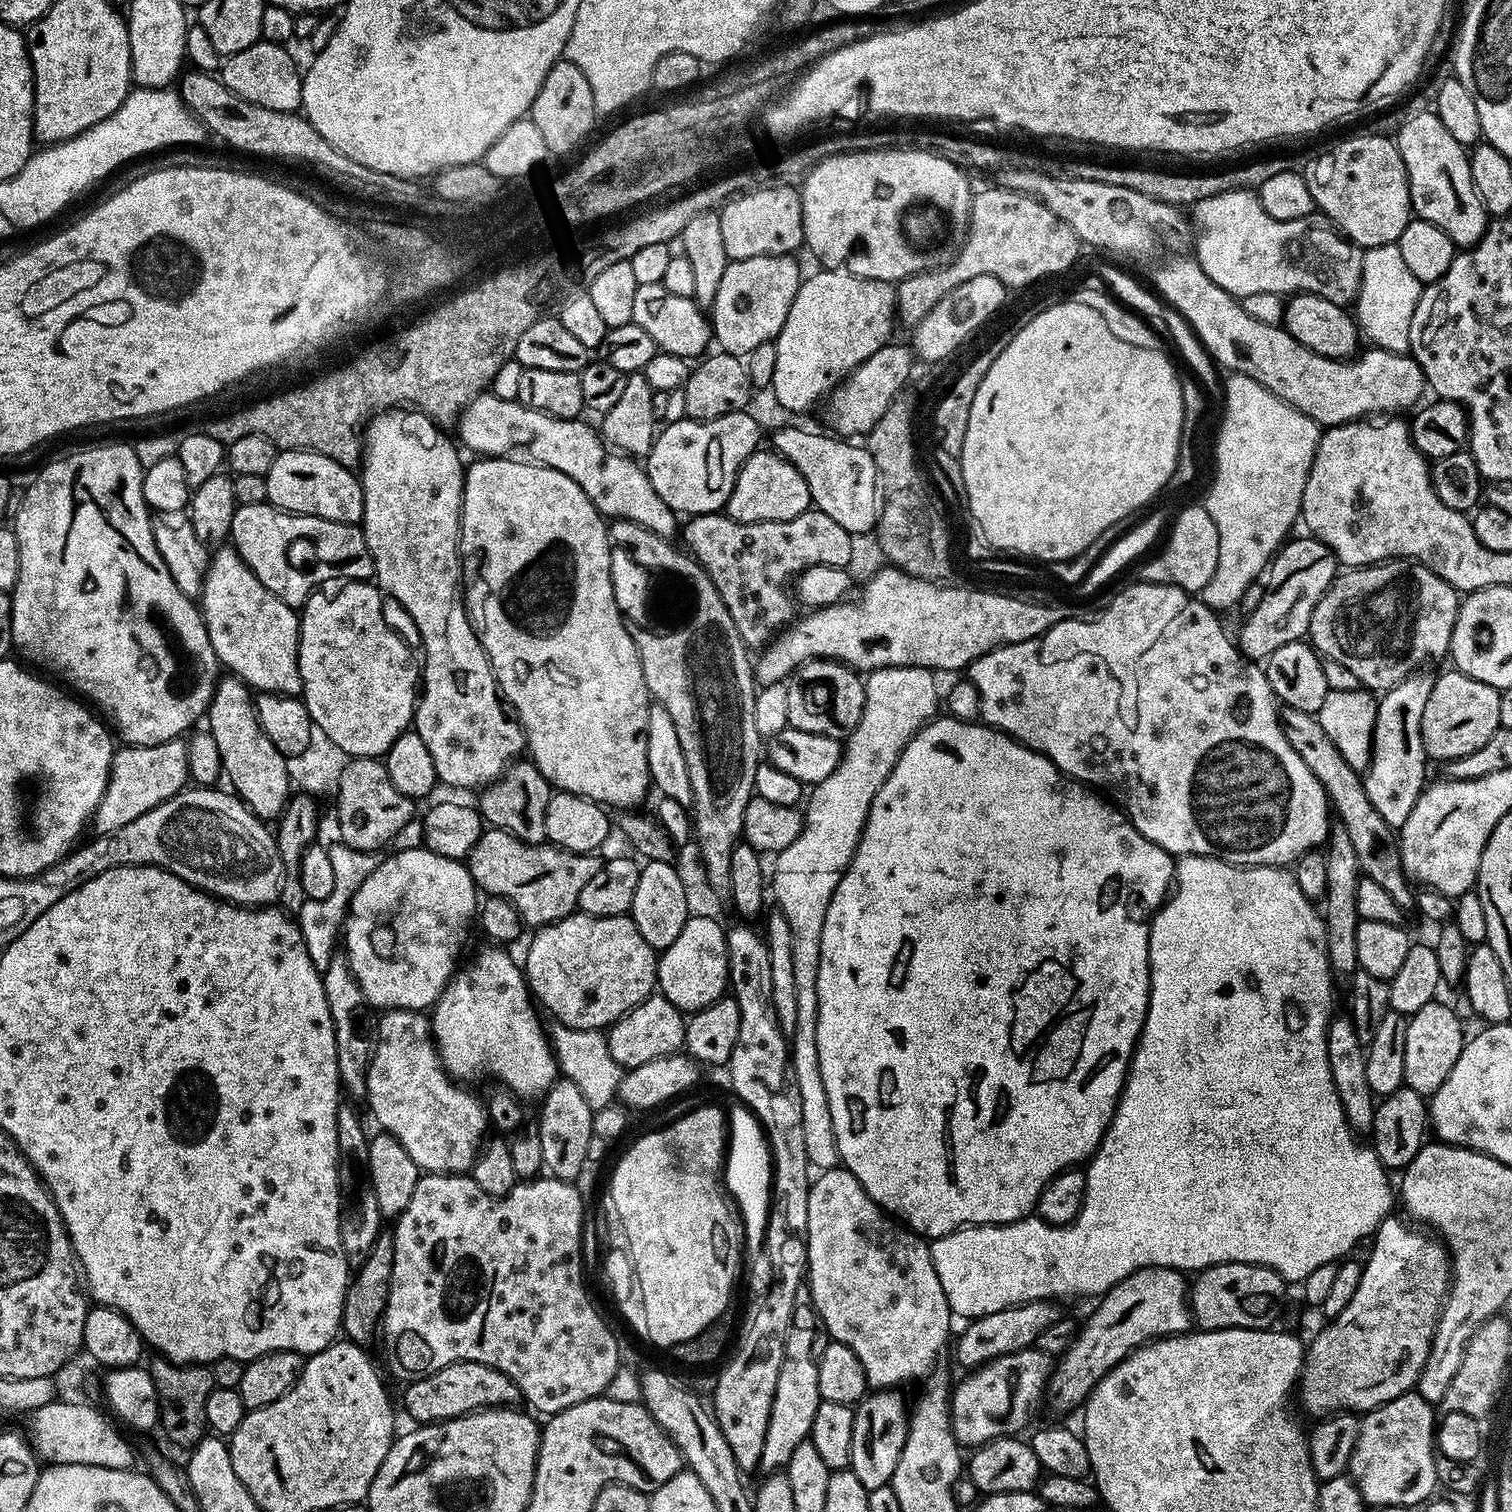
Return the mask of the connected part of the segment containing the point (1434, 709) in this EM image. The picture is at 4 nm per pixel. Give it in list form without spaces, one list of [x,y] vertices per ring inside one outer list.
[[[1449,670],[1432,680],[1430,698],[1421,722],[1422,742],[1428,758],[1447,762],[1466,758],[1474,750],[1482,750],[1486,742],[1500,727],[1500,694],[1501,689],[1486,682],[1478,682],[1465,672]]]

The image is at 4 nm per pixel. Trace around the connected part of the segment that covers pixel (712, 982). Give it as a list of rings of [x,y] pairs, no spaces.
[[[689,915],[688,920],[682,926],[682,934],[670,942],[668,948],[659,953],[656,966],[656,983],[659,995],[665,996],[674,1006],[685,1014],[700,1012],[704,1008],[710,1007],[716,1000],[725,995],[729,987],[728,958],[727,958],[727,938],[726,928],[716,920],[711,920],[708,916]]]

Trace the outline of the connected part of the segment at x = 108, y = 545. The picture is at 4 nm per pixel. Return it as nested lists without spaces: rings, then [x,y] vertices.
[[[131,443],[104,444],[101,448],[84,448],[81,452],[72,452],[69,456],[62,457],[61,460],[50,461],[37,474],[36,481],[24,488],[22,506],[14,512],[14,516],[16,515],[14,531],[18,538],[20,573],[16,587],[10,593],[13,649],[17,653],[21,652],[25,656],[23,659],[29,665],[37,664],[37,666],[32,666],[37,669],[45,668],[45,670],[40,670],[45,673],[53,672],[57,676],[55,677],[57,681],[65,680],[66,683],[72,684],[71,691],[79,694],[85,701],[93,700],[93,702],[88,702],[95,705],[105,717],[112,716],[111,727],[115,729],[118,736],[118,731],[120,731],[120,736],[124,739],[121,741],[125,745],[137,748],[154,746],[167,740],[183,737],[185,735],[183,732],[199,716],[201,719],[207,713],[216,689],[217,679],[222,672],[222,665],[214,654],[214,646],[210,646],[210,638],[204,625],[201,609],[194,603],[193,597],[182,594],[182,590],[174,586],[174,578],[170,578],[170,570],[166,570],[166,562],[162,562],[162,554],[158,554],[158,546],[154,542],[152,533],[153,517],[150,515],[148,505],[144,503],[142,494],[143,481],[144,468],[138,462],[138,454]]]

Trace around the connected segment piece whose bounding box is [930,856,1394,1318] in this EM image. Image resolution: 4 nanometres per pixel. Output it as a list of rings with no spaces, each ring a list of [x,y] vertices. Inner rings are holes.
[[[1181,856],[1175,861],[1174,895],[1152,917],[1148,930],[1148,982],[1150,987],[1148,990],[1148,1013],[1144,1019],[1144,1029],[1140,1031],[1140,1039],[1136,1042],[1136,1050],[1132,1054],[1132,1063],[1128,1066],[1128,1079],[1124,1081],[1124,1089],[1120,1091],[1120,1100],[1116,1103],[1116,1113],[1108,1123],[1108,1129],[1102,1138],[1102,1142],[1096,1148],[1096,1153],[1092,1155],[1091,1160],[1087,1161],[1088,1185],[1086,1186],[1082,1210],[1069,1224],[1045,1224],[1039,1216],[1029,1214],[1023,1220],[1015,1220],[1013,1224],[977,1224],[969,1228],[959,1228],[958,1231],[946,1234],[943,1238],[935,1239],[930,1246],[934,1270],[938,1274],[938,1282],[942,1282],[946,1302],[952,1307],[952,1311],[957,1317],[975,1318],[986,1314],[998,1314],[998,1310],[1014,1308],[1017,1304],[1027,1304],[1030,1300],[1060,1298],[1056,1296],[1096,1296],[1095,1298],[1100,1298],[1103,1297],[1104,1293],[1109,1292],[1118,1281],[1124,1280],[1130,1274],[1134,1274],[1143,1268],[1177,1268],[1178,1271],[1185,1274],[1196,1274],[1215,1264],[1242,1262],[1243,1264],[1266,1266],[1278,1273],[1285,1282],[1292,1282],[1292,1280],[1303,1282],[1307,1276],[1314,1274],[1314,1270],[1318,1270],[1318,1266],[1343,1261],[1351,1253],[1348,1251],[1359,1240],[1365,1239],[1364,1241],[1367,1241],[1375,1233],[1376,1227],[1393,1211],[1394,1184],[1388,1181],[1389,1173],[1375,1150],[1367,1143],[1359,1144],[1356,1141],[1359,1140],[1357,1133],[1353,1132],[1348,1124],[1346,1114],[1342,1110],[1342,1102],[1338,1098],[1338,1090],[1334,1086],[1334,1078],[1330,1074],[1326,1034],[1328,1033],[1328,1021],[1334,1012],[1334,1009],[1332,1009],[1334,973],[1330,958],[1327,956],[1327,926],[1323,915],[1318,911],[1318,908],[1316,910],[1315,906],[1317,905],[1299,889],[1293,873],[1280,866],[1237,866],[1228,864],[1224,860],[1215,860],[1213,856]]]

